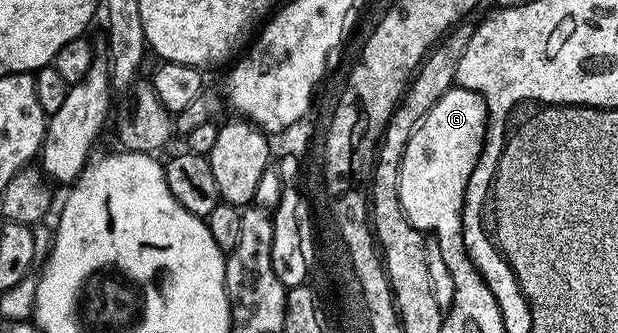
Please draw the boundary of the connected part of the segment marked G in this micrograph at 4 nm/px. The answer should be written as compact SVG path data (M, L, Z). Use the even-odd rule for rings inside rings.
M458 84L451 87L429 108L426 116L419 121L419 126L409 136L409 144L405 144L405 156L399 169L399 195L401 208L416 230L426 232L441 248L441 257L449 268L449 276L453 276L453 304L455 306L499 306L489 292L482 276L476 272L475 265L469 260L467 249L463 247L463 201L467 198L471 177L475 174L475 165L483 154L483 141L487 138L489 115L487 102L480 94L466 90Z

